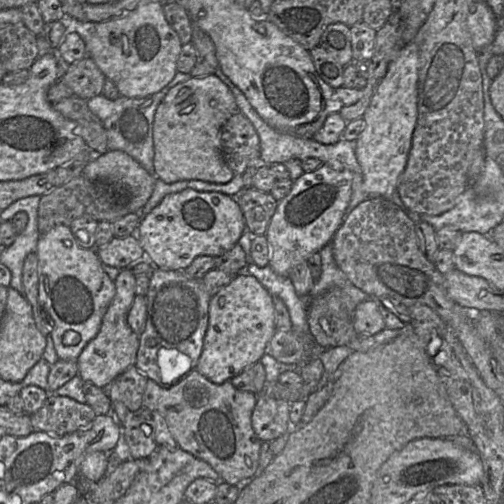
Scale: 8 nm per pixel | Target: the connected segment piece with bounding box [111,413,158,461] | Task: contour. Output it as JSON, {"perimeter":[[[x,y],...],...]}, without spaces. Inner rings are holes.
{"perimeter":[[[129,413],[129,417],[122,423],[122,434],[118,440],[117,450],[111,452],[117,454],[118,461],[125,459],[146,459],[157,449],[158,446],[152,436],[147,437],[146,433],[142,431],[141,425],[143,423],[144,419],[140,418],[137,413]]]}

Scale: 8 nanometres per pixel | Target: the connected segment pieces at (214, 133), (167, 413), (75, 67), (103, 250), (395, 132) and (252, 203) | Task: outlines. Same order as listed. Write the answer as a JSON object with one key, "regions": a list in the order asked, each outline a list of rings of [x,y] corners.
{"regions":[[[[216,74],[191,77],[172,87],[158,105],[153,121],[154,176],[171,184],[200,180],[225,184],[234,173],[221,150],[221,130],[230,116],[238,112],[235,97]]],[[[192,369],[171,386],[161,387],[148,379],[142,398],[144,408],[159,412],[165,419],[178,447],[207,462],[218,473],[220,481],[230,485],[236,485],[242,479],[252,479],[258,474],[262,442],[252,427],[252,413],[256,402],[257,394],[238,390],[231,381],[214,384],[196,369]]],[[[89,56],[69,65],[63,64],[61,81],[72,90],[74,96],[81,99],[88,100],[101,95],[105,79]]],[[[136,235],[113,237],[106,245],[95,249],[102,264],[119,269],[145,257],[145,251]]],[[[414,41],[407,43],[404,48],[399,52],[397,57],[389,64],[387,74],[385,77],[378,83],[375,88],[374,94],[370,100],[370,104],[367,107],[363,118],[366,123],[364,131],[359,135],[356,140],[356,158],[361,167],[363,174],[363,189],[369,196],[381,196],[389,197],[394,192],[397,191],[398,181],[402,173],[404,172],[409,158],[409,153],[412,147],[412,137],[417,124],[418,119],[418,108],[417,108],[417,84],[418,84],[418,70],[419,70],[419,47]]],[[[243,188],[233,198],[243,212],[246,228],[253,235],[265,235],[278,205],[270,192]]]]}

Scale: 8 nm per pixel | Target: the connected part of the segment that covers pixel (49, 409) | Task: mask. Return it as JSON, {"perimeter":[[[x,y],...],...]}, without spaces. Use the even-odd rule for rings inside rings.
{"perimeter":[[[49,395],[30,419],[34,431],[64,436],[87,427],[95,416],[94,410],[86,403],[67,396]]]}

